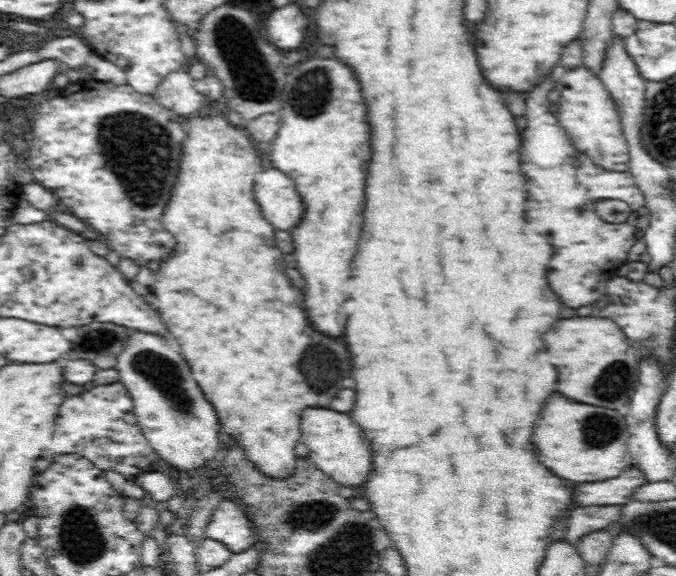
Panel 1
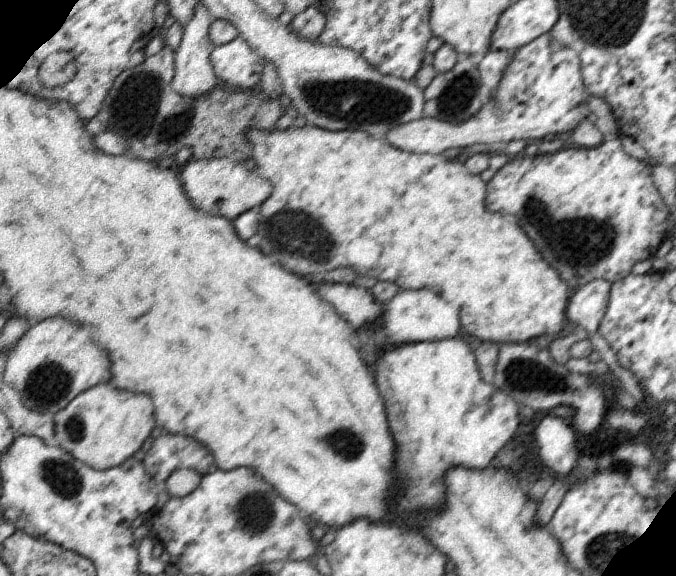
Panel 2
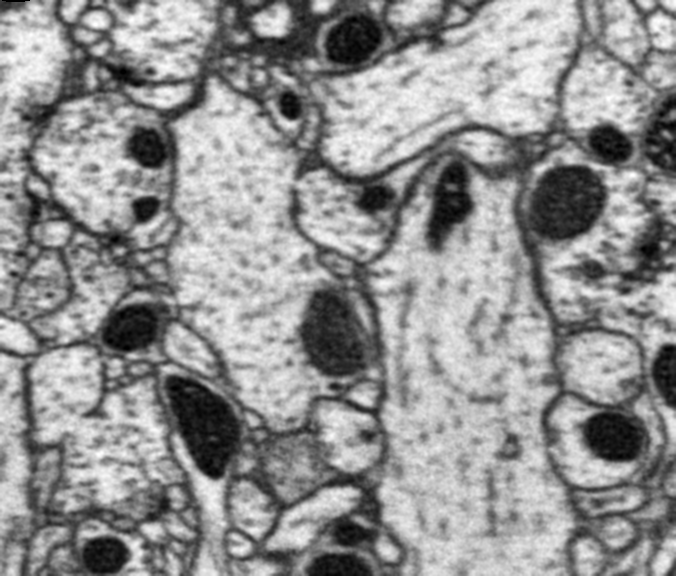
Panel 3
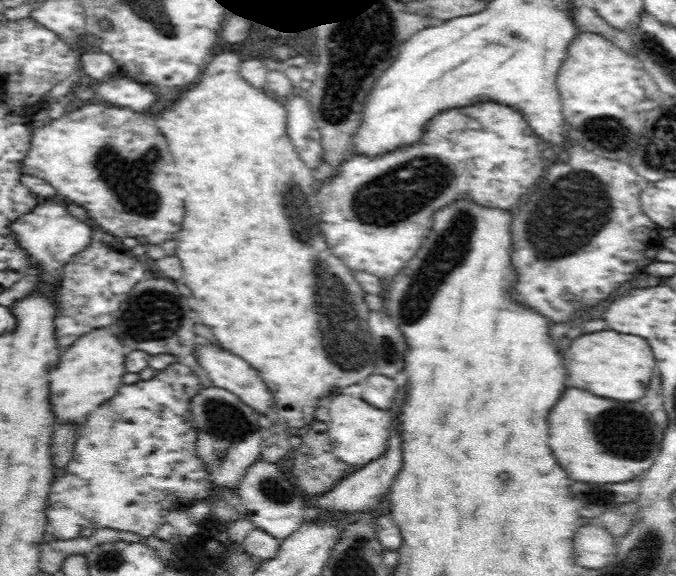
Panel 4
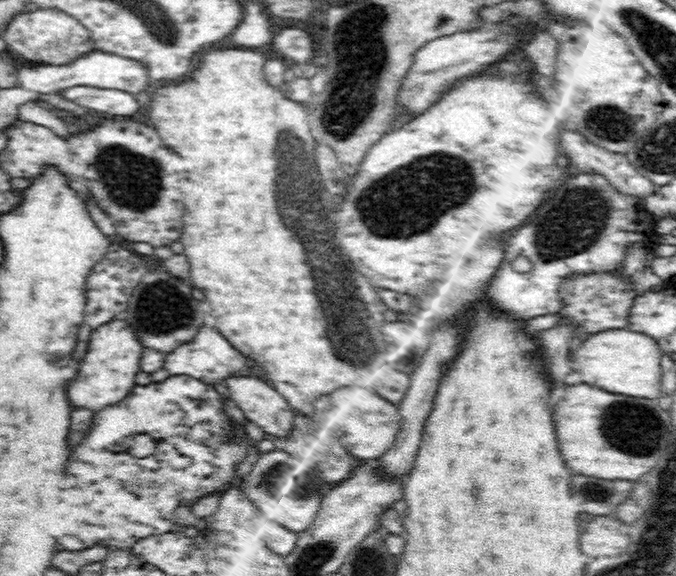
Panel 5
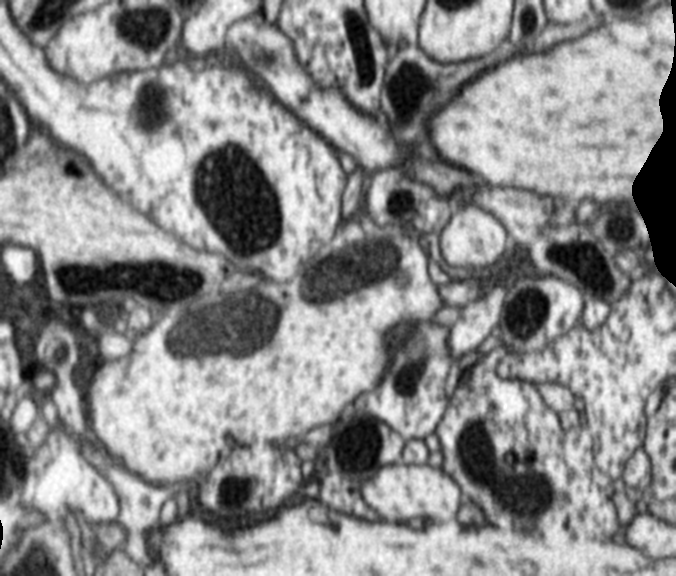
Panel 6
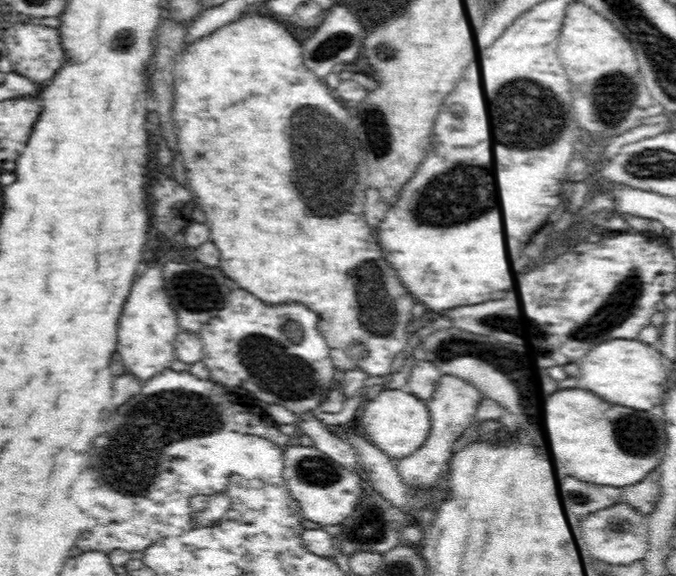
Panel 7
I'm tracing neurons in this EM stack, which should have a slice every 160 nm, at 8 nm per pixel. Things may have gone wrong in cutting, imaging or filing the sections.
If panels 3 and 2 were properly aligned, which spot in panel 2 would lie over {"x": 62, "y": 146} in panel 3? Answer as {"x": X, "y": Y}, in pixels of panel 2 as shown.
{"x": 632, "y": 188}

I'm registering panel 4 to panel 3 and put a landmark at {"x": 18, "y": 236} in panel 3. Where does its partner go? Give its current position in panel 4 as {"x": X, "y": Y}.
{"x": 22, "y": 232}

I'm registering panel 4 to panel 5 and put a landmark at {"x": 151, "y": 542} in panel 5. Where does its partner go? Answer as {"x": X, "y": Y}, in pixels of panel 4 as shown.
{"x": 153, "y": 538}

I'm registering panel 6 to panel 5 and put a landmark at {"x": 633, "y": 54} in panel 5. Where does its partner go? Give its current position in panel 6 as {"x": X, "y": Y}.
{"x": 87, "y": 12}

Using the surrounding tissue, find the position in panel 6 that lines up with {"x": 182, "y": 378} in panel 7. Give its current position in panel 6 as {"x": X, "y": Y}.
{"x": 440, "y": 442}

